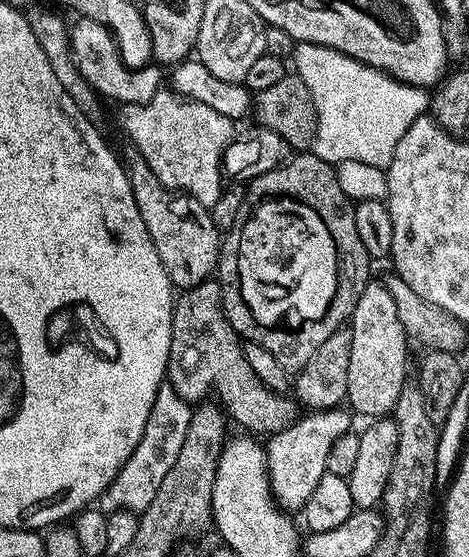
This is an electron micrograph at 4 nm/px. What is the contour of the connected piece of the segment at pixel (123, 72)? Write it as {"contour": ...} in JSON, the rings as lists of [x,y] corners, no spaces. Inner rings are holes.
{"contour":[[[79,17],[71,25],[69,38],[72,55],[76,67],[82,76],[101,97],[120,102],[121,105],[130,103],[146,103],[161,89],[163,71],[159,65],[149,62],[141,68],[131,68],[125,64],[117,48],[117,42],[108,26],[93,18]]]}

